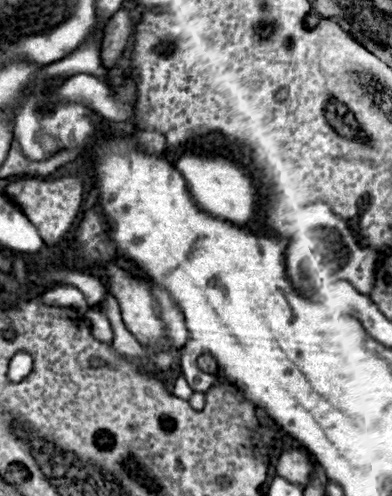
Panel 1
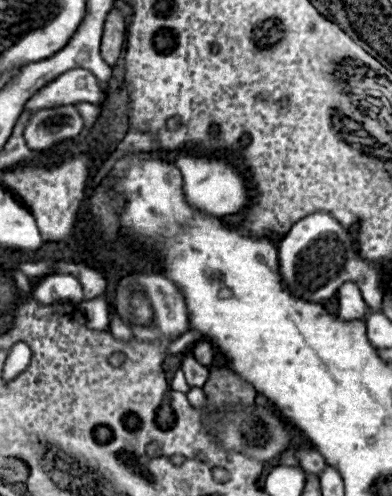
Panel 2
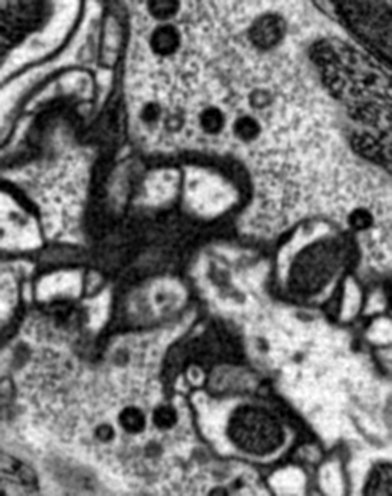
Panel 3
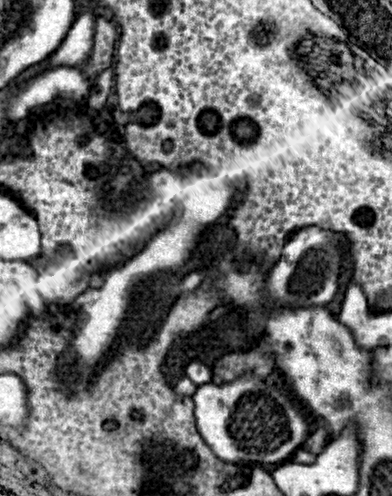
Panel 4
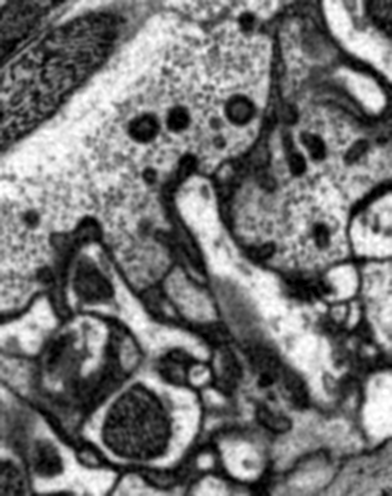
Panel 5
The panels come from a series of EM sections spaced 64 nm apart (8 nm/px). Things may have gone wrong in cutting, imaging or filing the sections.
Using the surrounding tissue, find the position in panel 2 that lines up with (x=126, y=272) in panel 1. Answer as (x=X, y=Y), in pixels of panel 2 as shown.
(x=124, y=266)

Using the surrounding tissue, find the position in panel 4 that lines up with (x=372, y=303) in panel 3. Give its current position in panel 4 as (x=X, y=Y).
(x=376, y=300)

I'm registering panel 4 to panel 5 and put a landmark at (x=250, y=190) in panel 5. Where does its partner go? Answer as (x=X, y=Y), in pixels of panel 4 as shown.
(x=138, y=193)

